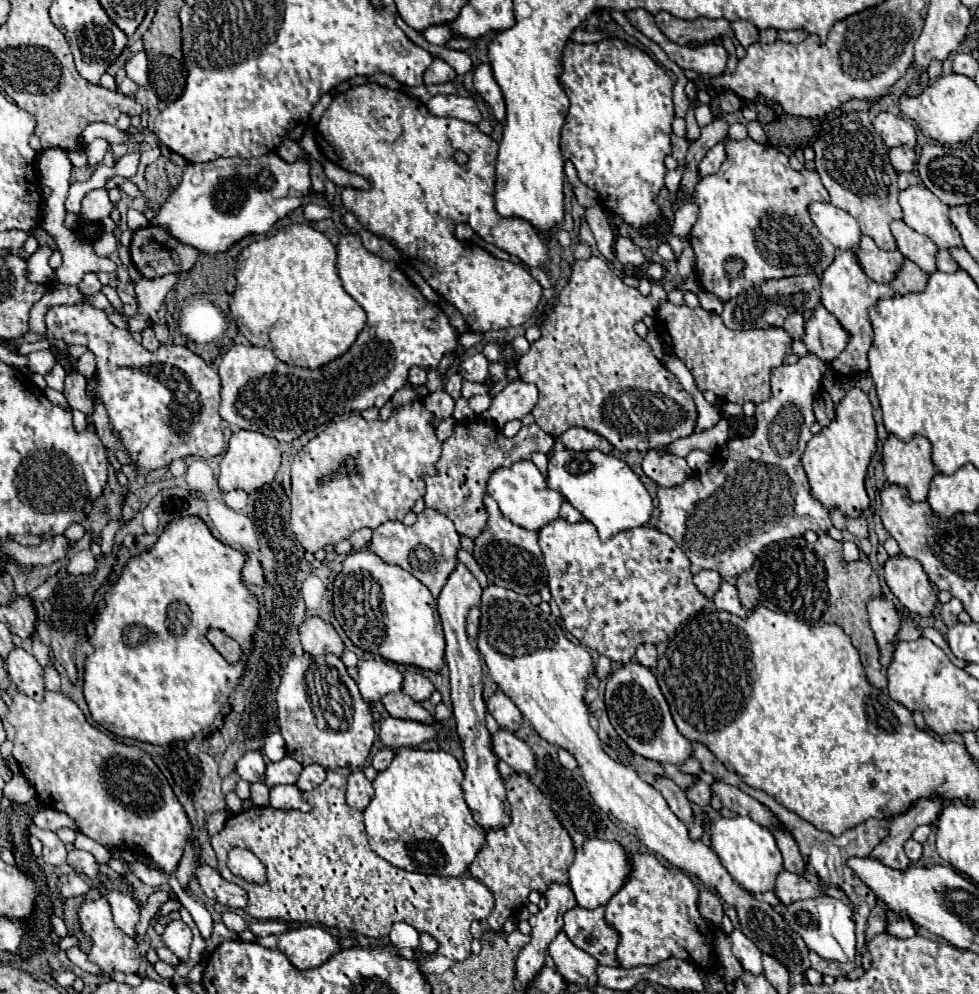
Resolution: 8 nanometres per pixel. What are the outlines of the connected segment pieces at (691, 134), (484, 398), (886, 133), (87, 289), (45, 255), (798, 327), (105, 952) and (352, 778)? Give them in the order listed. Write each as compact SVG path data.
M690 103L688 112L685 116L686 122L686 139L688 141L697 140L701 134L701 128L699 127L697 120L694 116L693 106Z
M489 394L476 395L469 399L469 405L476 414L482 414L490 408L492 398Z
M880 112L880 114L876 114L872 124L874 124L876 134L884 140L884 144L888 148L902 146L902 144L916 148L916 130L912 128L912 124L908 120L894 116L890 112Z
M86 274L84 276L84 280L80 282L80 292L84 296L92 296L92 294L98 292L98 280L96 278L98 278L96 274Z
M40 246L30 258L28 258L28 276L32 278L32 282L40 282L40 284L50 284L56 280L56 274L52 268L48 268L48 258L52 256L52 248L50 246Z
M790 314L790 316L784 320L782 328L796 340L796 338L800 338L802 332L804 332L804 318L802 318L800 314Z
M100 896L98 900L84 902L78 908L78 922L82 932L90 938L90 950L88 950L88 960L94 962L104 976L110 976L112 972L126 972L126 974L136 974L140 966L140 954L134 948L134 940L128 938L116 924L112 922L112 908L106 896Z
M356 770L348 776L348 790L346 790L346 802L354 810L364 810L368 802L374 796L372 782L364 776L362 770Z

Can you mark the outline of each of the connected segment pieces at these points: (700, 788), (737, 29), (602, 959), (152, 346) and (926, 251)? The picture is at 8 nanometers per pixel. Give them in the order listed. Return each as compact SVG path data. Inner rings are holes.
M698 780L694 786L690 786L690 788L686 790L686 796L688 796L688 800L690 800L690 802L698 804L700 808L706 808L706 806L710 806L712 790L710 790L710 786L708 786L706 782Z
M738 20L738 22L732 24L732 30L734 30L736 40L738 40L744 48L748 48L750 44L754 44L754 42L758 40L758 28L756 28L752 22L742 22L742 20Z
M580 906L564 914L564 932L570 942L590 954L602 966L616 964L616 930L604 922L604 908L584 910Z
M150 326L142 330L142 346L146 350L150 350L150 352L156 352L160 348L160 342L158 342L158 338L156 338L156 334L154 334L154 330Z
M894 220L890 224L890 230L892 230L892 236L896 238L898 250L904 254L904 258L918 264L926 274L936 272L934 258L936 258L938 246L928 236L918 234L910 226L906 226L902 220Z

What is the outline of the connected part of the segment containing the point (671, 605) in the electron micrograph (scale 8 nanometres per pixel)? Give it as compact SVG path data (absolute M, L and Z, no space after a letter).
M556 518L538 530L538 544L548 570L548 588L560 608L566 630L576 636L580 644L610 660L630 662L640 644L666 640L684 620L706 606L706 598L692 586L688 558L672 538L660 534L656 528L640 526L602 540L596 528L586 520L570 524L568 520Z

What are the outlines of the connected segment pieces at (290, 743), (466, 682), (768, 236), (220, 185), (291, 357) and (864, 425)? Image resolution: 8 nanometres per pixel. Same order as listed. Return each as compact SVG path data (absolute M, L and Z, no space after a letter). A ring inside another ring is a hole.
M304 652L302 656L292 654L280 686L276 690L276 704L278 704L278 726L286 742L288 756L296 758L302 766L318 764L322 768L360 768L374 744L376 732L374 732L374 720L370 712L370 704L362 698L358 684L350 678L344 662L336 654L324 654L324 656L312 656Z
M458 562L438 596L438 612L440 612L440 622L444 628L444 636L446 636L446 664L450 668L450 690L452 690L456 732L458 732L460 744L464 748L464 758L466 758L462 790L466 796L466 804L474 814L474 820L480 824L484 832L488 832L488 830L504 830L504 826L508 826L510 822L510 810L508 810L504 782L496 768L498 758L490 750L490 732L484 726L486 706L482 700L480 654L474 652L474 648L468 644L468 636L464 628L468 610L480 602L480 590L482 586L478 584L476 576L462 562Z
M726 138L724 144L726 144L726 160L724 160L724 164L720 166L720 170L716 174L712 174L708 178L702 178L696 184L694 198L692 198L694 204L700 208L700 214L698 214L698 222L690 230L690 244L692 244L694 254L696 254L696 276L698 276L700 284L702 284L702 288L712 292L712 294L716 294L720 300L726 302L726 300L742 294L750 286L756 286L756 284L760 284L764 280L770 280L770 278L784 278L784 276L796 276L796 274L808 274L808 272L824 272L834 260L834 246L826 238L822 238L822 234L818 232L818 228L814 226L814 222L808 216L808 204L812 200L820 200L820 202L828 202L830 200L830 196L828 196L818 172L808 172L808 170L796 172L782 152L778 152L770 144L758 144L752 138L744 138L744 140Z
M308 130L300 140L298 140L304 156L300 156L296 162L286 162L282 160L276 152L258 156L258 158L218 158L212 162L204 164L190 164L184 174L180 186L170 194L170 198L160 206L160 212L156 220L152 222L154 226L164 226L176 240L196 246L202 252L216 254L228 250L234 242L248 234L266 234L280 218L284 218L288 212L296 210L302 202L296 202L296 194L306 198L312 192L310 184L310 162L312 158L318 164L324 164L324 156L320 154L316 140L312 132Z
M308 222L284 226L274 236L254 240L252 244L248 244L236 258L234 276L236 276L236 290L232 294L234 300L230 304L230 314L238 330L248 338L250 344L270 348L276 354L276 358L280 358L290 366L304 366L314 370L328 364L330 360L338 358L352 346L358 332L366 324L364 308L356 300L352 300L352 296L342 288L336 270L334 244L322 232L314 230ZM278 324L286 326L280 336L284 346L270 346L272 332Z
M854 386L846 392L846 398L836 404L834 422L828 428L822 428L822 432L808 442L802 454L802 466L806 470L814 498L820 500L822 506L830 512L838 510L846 518L858 518L868 508L864 478L874 452L876 422L872 418L872 404L868 400L868 394Z

